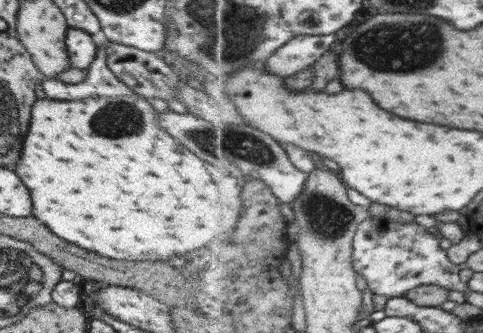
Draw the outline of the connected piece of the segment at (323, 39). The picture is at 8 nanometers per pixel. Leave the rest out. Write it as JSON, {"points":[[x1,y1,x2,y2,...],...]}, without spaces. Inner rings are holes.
{"points":[[300,35,288,43,288,47,282,47,268,63,268,71,276,71,276,75,296,75,304,71,306,67,318,63,336,43,336,35]]}

